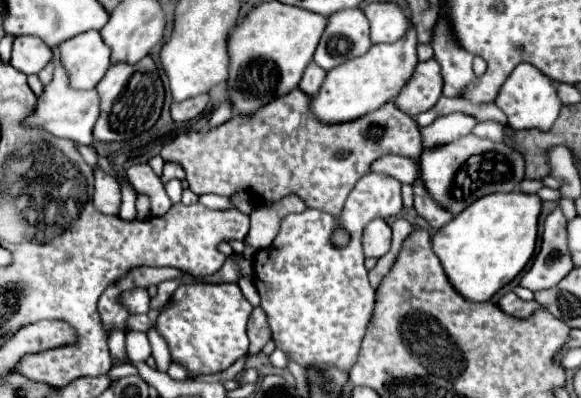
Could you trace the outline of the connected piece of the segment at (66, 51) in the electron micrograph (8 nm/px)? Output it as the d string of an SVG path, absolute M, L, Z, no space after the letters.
M98 31L80 33L60 47L60 59L74 89L94 89L110 67L110 49Z

